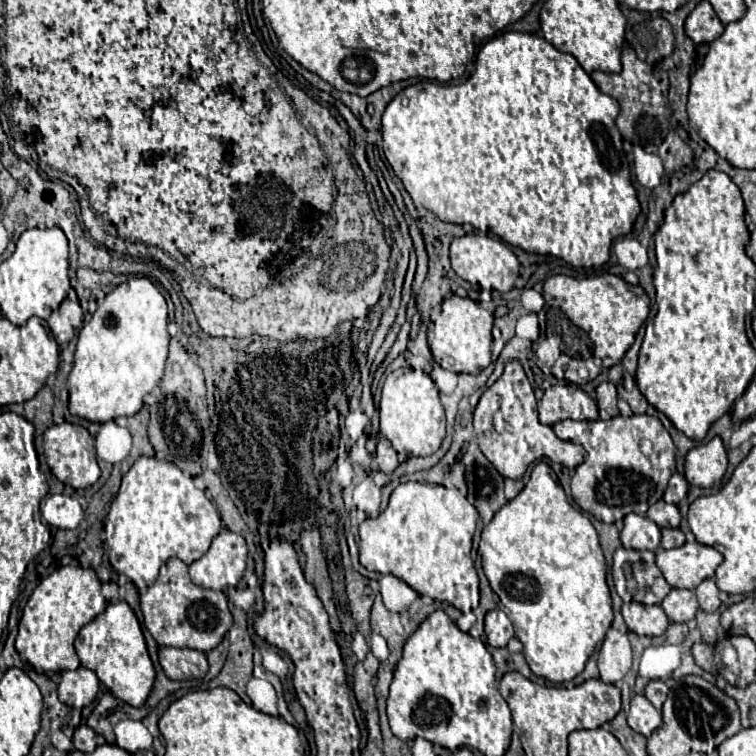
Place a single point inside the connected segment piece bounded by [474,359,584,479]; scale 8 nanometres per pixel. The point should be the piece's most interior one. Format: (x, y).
(509, 433)

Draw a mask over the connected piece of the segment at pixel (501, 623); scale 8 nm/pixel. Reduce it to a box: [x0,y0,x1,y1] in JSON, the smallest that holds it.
[484,609,514,647]

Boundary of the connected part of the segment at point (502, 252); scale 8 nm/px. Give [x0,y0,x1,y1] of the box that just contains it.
[450,233,520,293]

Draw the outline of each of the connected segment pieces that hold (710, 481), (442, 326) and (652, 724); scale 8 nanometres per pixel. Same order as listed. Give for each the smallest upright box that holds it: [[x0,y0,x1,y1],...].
[[686,435,728,487],[428,295,494,373],[628,695,662,737]]

